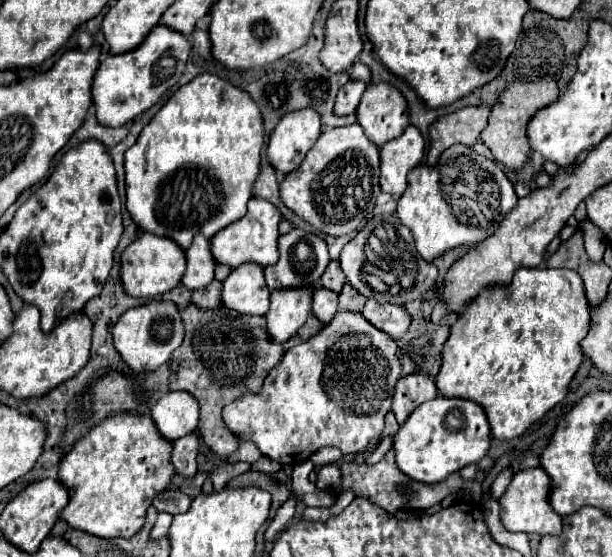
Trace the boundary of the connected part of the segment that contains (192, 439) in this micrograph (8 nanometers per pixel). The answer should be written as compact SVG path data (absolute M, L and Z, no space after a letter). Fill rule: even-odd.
M191 433L187 437L181 437L177 439L173 445L173 465L175 465L175 473L177 475L183 475L183 477L193 477L197 473L197 453L199 453L199 435Z

